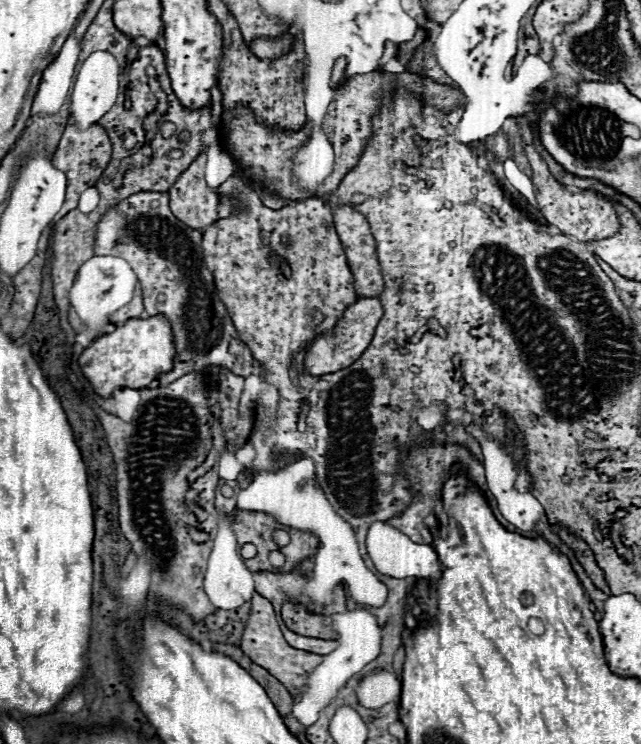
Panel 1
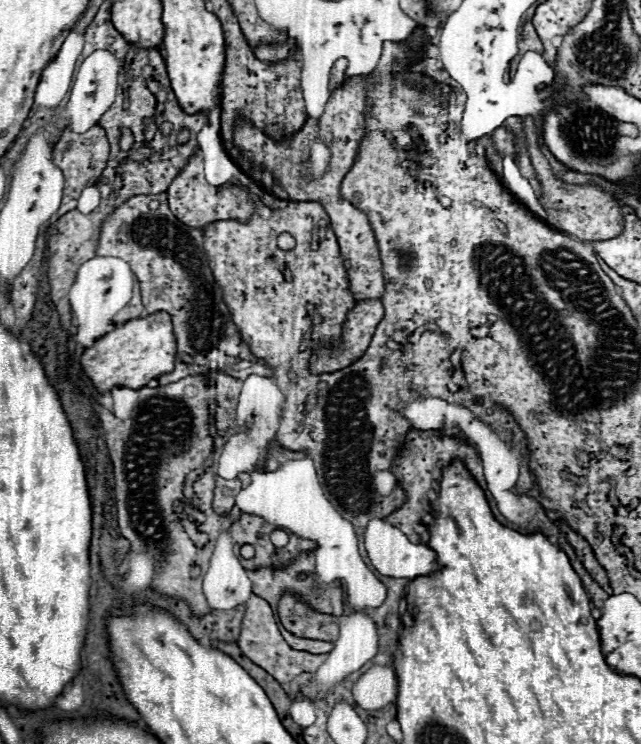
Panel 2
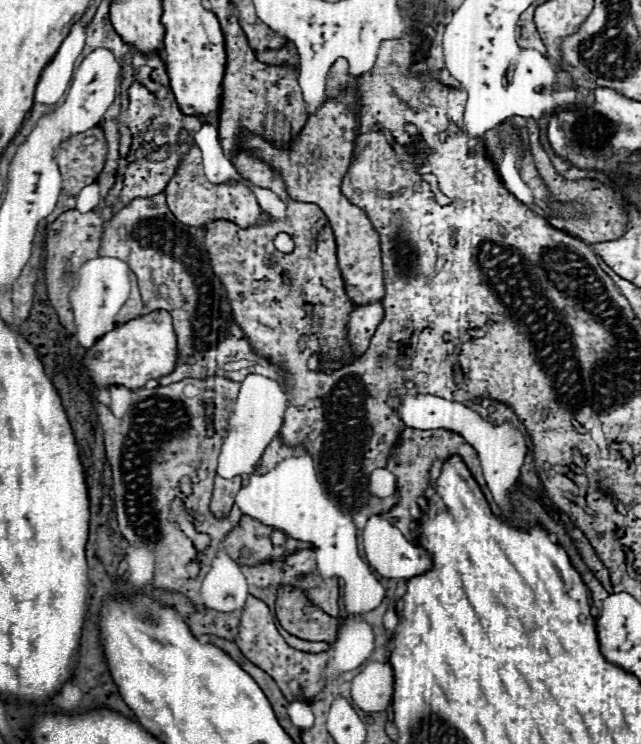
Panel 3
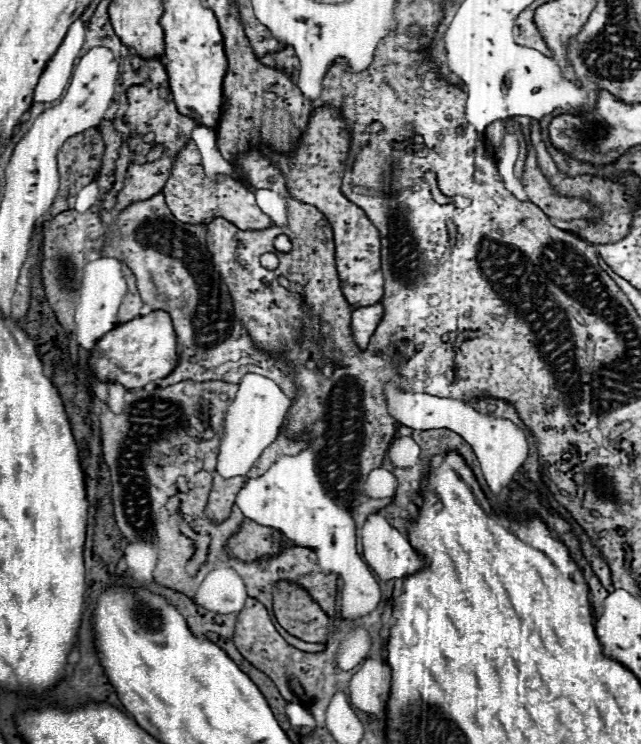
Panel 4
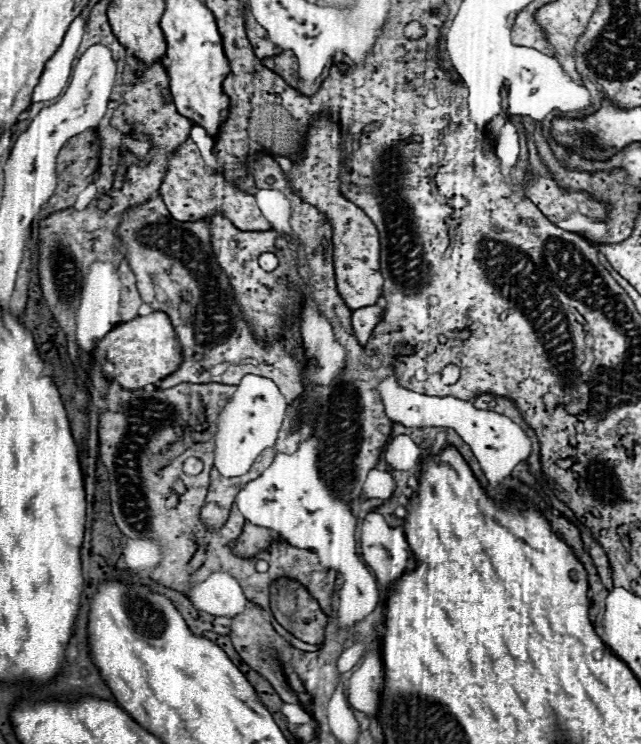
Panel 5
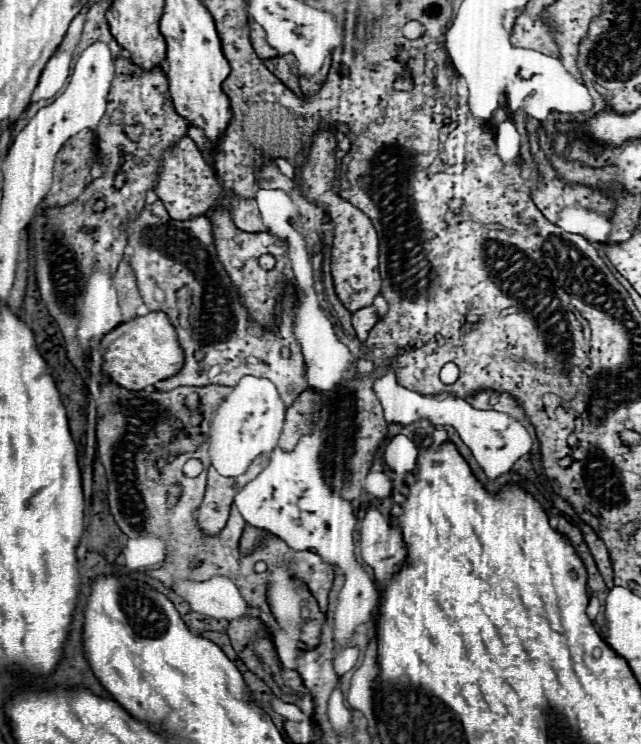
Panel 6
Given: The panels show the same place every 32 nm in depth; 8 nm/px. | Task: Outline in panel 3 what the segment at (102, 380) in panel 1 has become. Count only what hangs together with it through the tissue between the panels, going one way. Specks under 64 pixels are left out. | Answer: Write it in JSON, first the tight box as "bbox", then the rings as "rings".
{"bbox":[82,310,176,390],"rings":[[[156,310],[152,314],[116,326],[86,350],[82,362],[98,388],[110,388],[118,384],[130,390],[138,390],[144,388],[148,380],[158,380],[170,374],[176,364],[176,334],[172,330],[170,314]]]}

